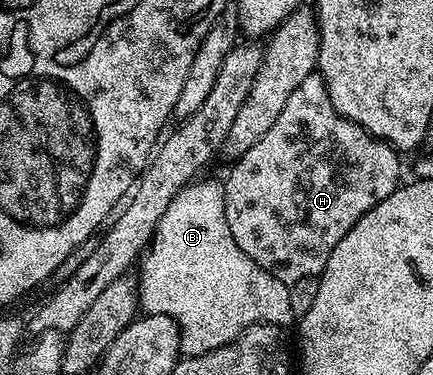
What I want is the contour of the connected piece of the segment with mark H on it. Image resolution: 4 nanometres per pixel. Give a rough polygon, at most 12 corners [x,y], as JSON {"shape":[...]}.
{"shape":[[314,72],[223,182],[259,268],[317,278],[402,185]]}

